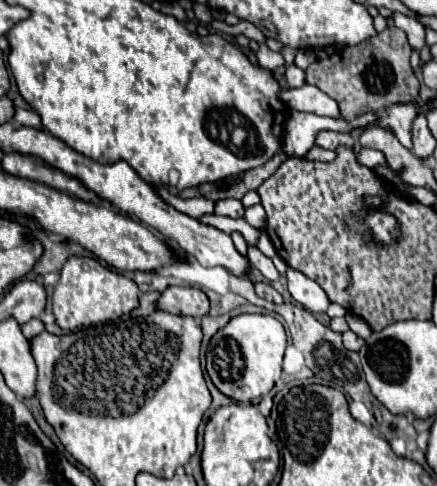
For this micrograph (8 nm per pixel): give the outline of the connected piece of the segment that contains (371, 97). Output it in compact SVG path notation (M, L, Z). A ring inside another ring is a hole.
M392 26L358 46L334 52L326 60L316 60L306 68L306 82L332 96L340 106L342 118L352 120L364 112L380 110L396 102L418 100L420 84L410 68L410 54L412 46L408 44L406 34Z

